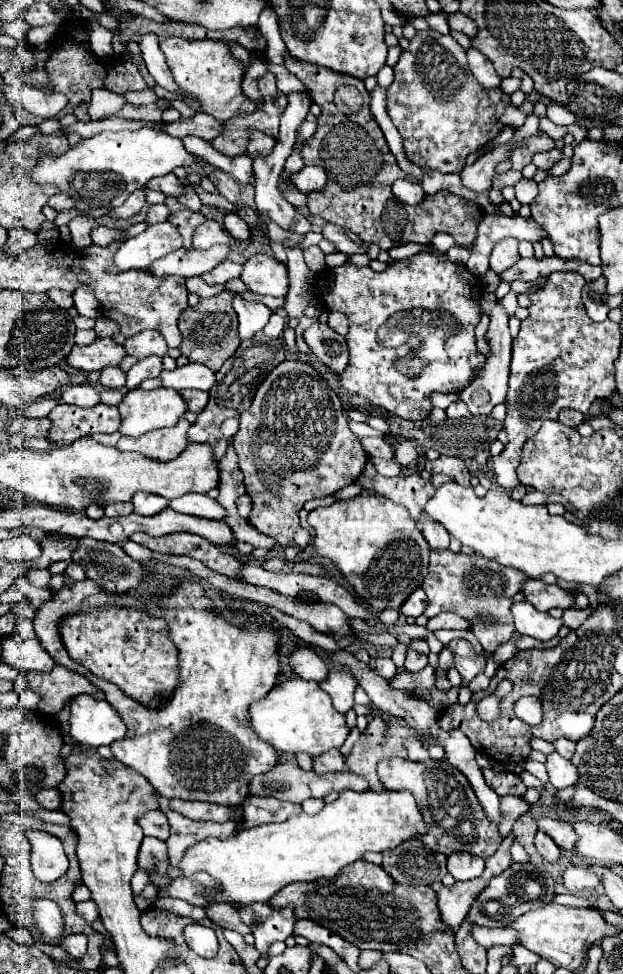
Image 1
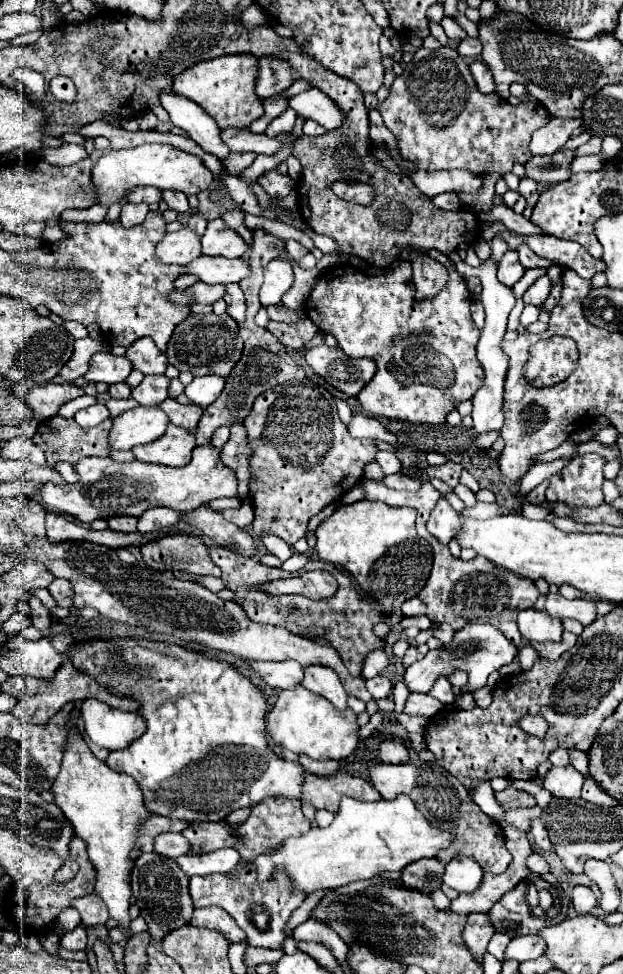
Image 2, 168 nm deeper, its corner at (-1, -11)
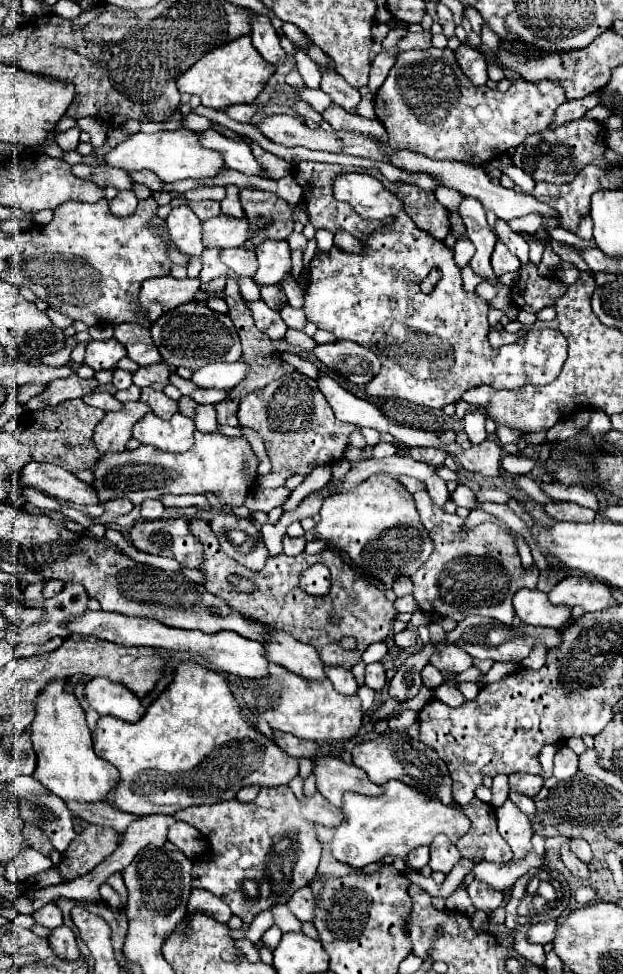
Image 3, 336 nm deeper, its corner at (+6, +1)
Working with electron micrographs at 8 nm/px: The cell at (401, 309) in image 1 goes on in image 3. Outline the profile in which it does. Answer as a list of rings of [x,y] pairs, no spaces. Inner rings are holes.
[[[403,211],[393,223],[373,231],[373,235],[363,243],[363,251],[359,255],[345,253],[337,247],[333,247],[329,253],[317,251],[309,265],[303,311],[307,315],[307,321],[315,323],[319,329],[331,331],[337,339],[349,339],[361,343],[363,347],[371,347],[371,351],[379,355],[381,371],[365,385],[365,393],[369,397],[397,397],[431,409],[443,409],[447,403],[457,403],[463,391],[481,383],[489,383],[493,387],[547,385],[561,373],[561,367],[567,359],[567,339],[561,331],[551,327],[529,329],[525,335],[519,337],[519,341],[505,345],[499,351],[493,349],[487,341],[487,301],[477,297],[475,293],[463,291],[461,269],[453,261],[453,249],[449,249],[443,241],[433,239],[429,233],[417,229]],[[429,265],[439,265],[443,275],[435,285],[433,293],[425,295],[421,293],[419,283],[421,277],[429,275]],[[393,327],[403,329],[403,337],[409,339],[407,343],[413,343],[415,351],[411,347],[389,349],[387,339]],[[405,329],[409,333],[405,333]],[[411,333],[417,333],[413,341]],[[419,335],[427,339],[419,341]]]

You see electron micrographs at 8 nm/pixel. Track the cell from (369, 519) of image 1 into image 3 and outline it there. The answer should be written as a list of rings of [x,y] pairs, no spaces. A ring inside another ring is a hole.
[[[371,475],[353,491],[327,497],[319,515],[321,521],[315,525],[315,537],[345,551],[359,569],[363,569],[371,579],[381,581],[385,587],[393,587],[399,577],[411,577],[413,571],[417,571],[433,551],[433,541],[419,521],[411,493],[405,491],[405,487],[397,483],[397,479],[391,479],[387,475]]]

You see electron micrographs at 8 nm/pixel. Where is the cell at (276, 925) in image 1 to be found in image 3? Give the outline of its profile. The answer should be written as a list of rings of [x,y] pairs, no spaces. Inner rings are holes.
[[[263,787],[251,803],[239,803],[237,799],[233,799],[215,805],[187,807],[177,811],[173,817],[177,821],[193,825],[211,843],[209,857],[193,861],[191,885],[195,889],[207,889],[221,897],[231,907],[231,911],[243,919],[243,923],[251,923],[255,915],[265,909],[287,903],[295,891],[309,885],[321,859],[321,843],[313,825],[323,823],[327,827],[335,827],[337,823],[341,823],[341,811],[319,793],[315,793],[313,797],[305,797],[305,801],[297,801],[289,787]],[[303,811],[311,811],[311,821]]]

